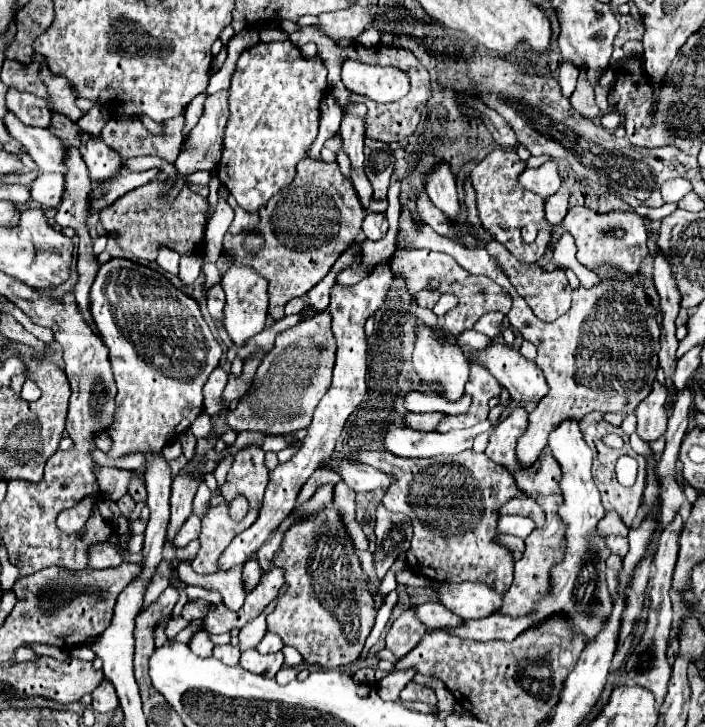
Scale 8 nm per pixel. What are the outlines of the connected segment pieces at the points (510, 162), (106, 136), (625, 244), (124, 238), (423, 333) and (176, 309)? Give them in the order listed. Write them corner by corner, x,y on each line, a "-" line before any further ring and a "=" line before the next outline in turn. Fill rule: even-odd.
495,149
471,171
471,181
473,181
473,187
477,191
477,207
479,207
479,219
481,219
483,227
499,243
503,243
519,261
535,263
547,251
551,229
545,221
545,211
543,211
545,201
539,195
533,195
531,191
521,189
521,185
517,181
517,177
521,175
523,169
525,169
525,161
521,161
515,151
-
527,223
541,225
539,237
533,241
533,245
527,245
521,239
521,227
=
185,113
179,117
173,117
169,121
163,121
163,133
153,135
138,117
111,117
105,127
101,129
101,141
113,147
123,159
129,157
141,157
141,155
157,155
169,163
173,163
179,155
179,149
183,145
183,127
185,127
=
571,207
561,225
555,227
559,235
569,231
577,245
577,259
581,265
585,265
591,271
597,271
601,267
609,267
613,271
619,271
623,277
631,279
641,271
643,259
649,255
649,249
645,245
647,241
647,229
643,217
639,217
633,211
609,211
609,213
595,213
587,207
-
611,227
623,227
625,237
623,239
611,239
605,231
=
155,179
143,187
137,187
129,191
127,195
119,197
111,207
105,207
101,215
101,225
107,233
115,233
117,243
123,251
133,253
137,259
143,261
155,261
153,255
157,251
157,245
167,245
179,253
189,251
201,251
203,249
203,233
205,233
205,215
207,215
207,199
201,195
195,195
189,191
189,187
183,187
175,203
163,203
157,199
161,193
161,179
=
419,323
415,351
413,351
413,367
419,375
419,381
437,383
443,389
443,397
447,401
459,401
465,395
465,383
469,379
469,361
457,343
447,341
447,345
441,345
441,341
447,341
447,339
439,337
435,331
=
111,259
99,267
97,277
91,285
91,315
101,335
103,343
109,349
109,361
113,377
117,383
115,397
115,417
113,423
105,429
111,437
111,449
107,451
109,459
119,459
129,453
161,453
163,445
175,435
189,429
195,417
203,411
203,385
211,371
219,365
221,345
209,331
199,303
171,285
171,281
135,261
129,259

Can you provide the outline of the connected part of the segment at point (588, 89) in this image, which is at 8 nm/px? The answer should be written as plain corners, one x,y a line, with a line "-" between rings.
582,68
579,72
577,87
571,95
571,105
575,111
583,115
597,115
597,107
593,101
593,87
586,78
586,69

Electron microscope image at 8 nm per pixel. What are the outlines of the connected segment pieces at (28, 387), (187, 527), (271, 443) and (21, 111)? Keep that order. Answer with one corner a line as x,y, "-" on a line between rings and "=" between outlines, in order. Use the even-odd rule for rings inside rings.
27,379
25,385
23,385
23,391
21,391
21,397
23,397
25,401
37,401
37,399
41,397
41,389
37,387
35,381
=
191,513
189,519
181,525
181,531
177,531
177,539
173,539
173,547
175,549
181,549
189,541
197,539
199,537
199,523
201,523
201,519
195,513
=
269,435
269,437
261,443
261,449
263,449
263,451
281,451
281,449
285,449
287,445
291,445
291,443
283,441
281,435
=
7,87
5,103
7,109
11,109
25,125
49,127
51,109
47,107
45,99
37,95
29,95
27,91
17,91
15,87

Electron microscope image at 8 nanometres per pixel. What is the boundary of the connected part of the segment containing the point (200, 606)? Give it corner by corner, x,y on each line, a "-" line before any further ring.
189,601
189,603
185,603
181,615
187,621
193,621
193,619
203,619
207,615
207,611
209,611
209,603
205,603
205,601

